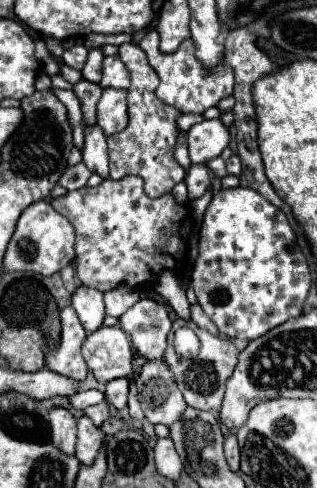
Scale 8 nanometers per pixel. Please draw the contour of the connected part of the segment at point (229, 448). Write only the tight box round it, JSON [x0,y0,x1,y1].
[224,434,240,472]

